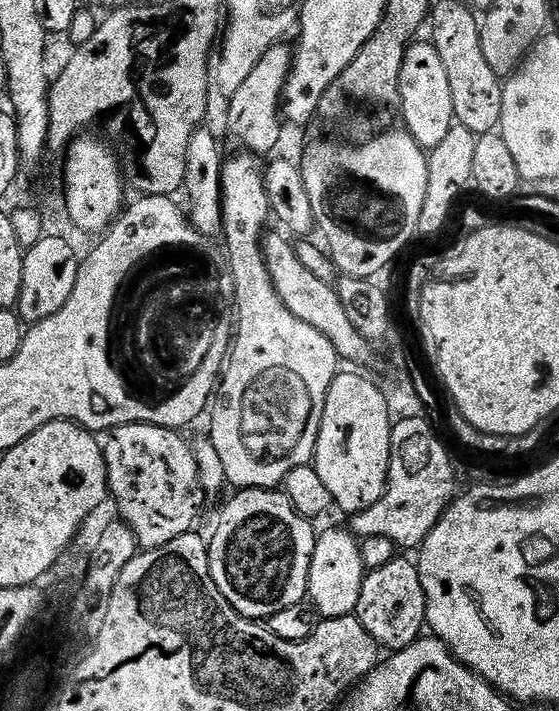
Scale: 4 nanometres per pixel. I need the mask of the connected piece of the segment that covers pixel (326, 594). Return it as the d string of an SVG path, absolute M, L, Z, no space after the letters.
M328 528L316 537L314 554L310 558L307 599L321 613L321 617L333 620L353 615L362 594L366 569L360 553L360 540L340 528Z

